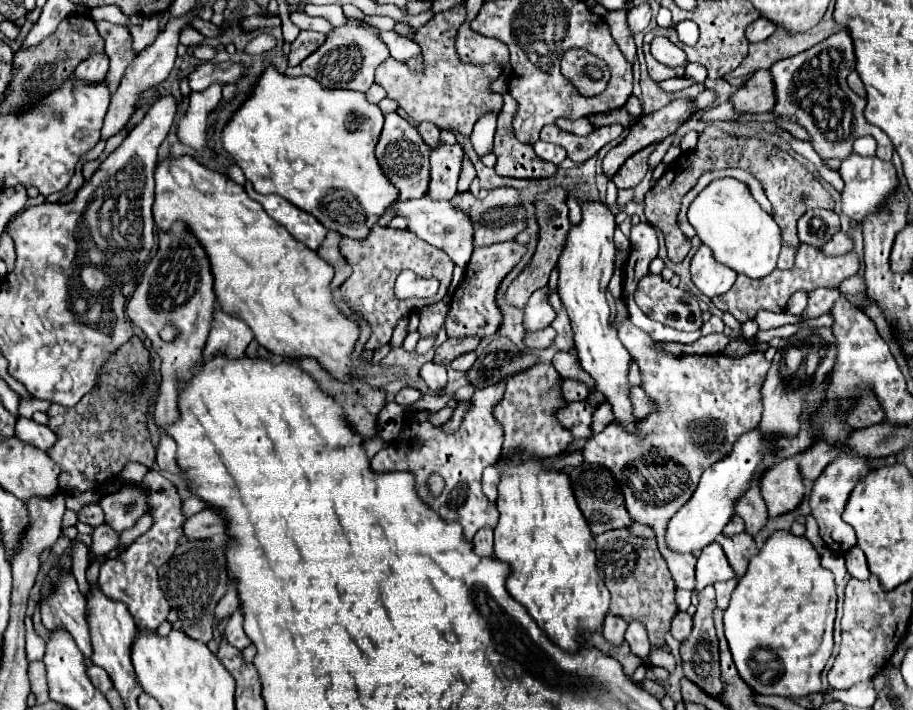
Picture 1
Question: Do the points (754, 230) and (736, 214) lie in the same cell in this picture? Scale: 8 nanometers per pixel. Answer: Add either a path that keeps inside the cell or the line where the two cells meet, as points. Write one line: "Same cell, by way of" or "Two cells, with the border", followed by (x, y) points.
Same cell, by way of (744, 224)

